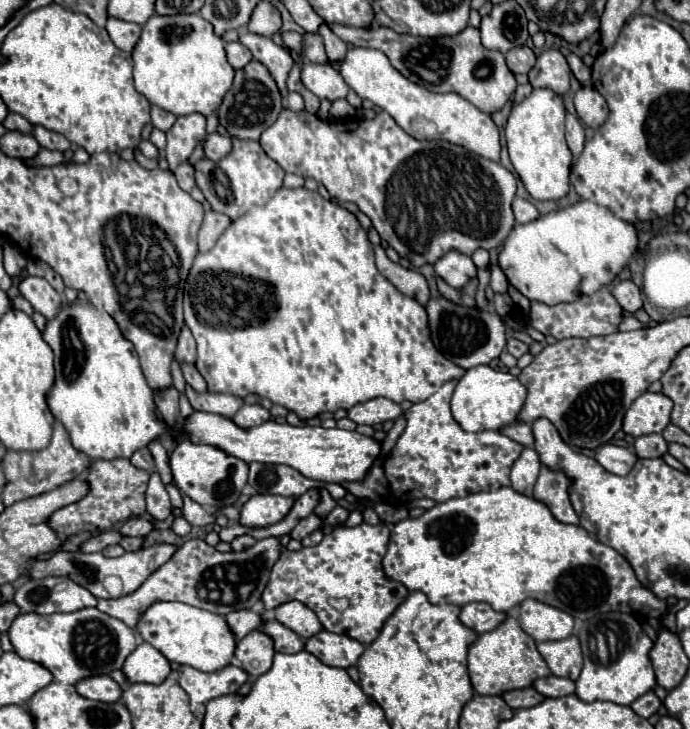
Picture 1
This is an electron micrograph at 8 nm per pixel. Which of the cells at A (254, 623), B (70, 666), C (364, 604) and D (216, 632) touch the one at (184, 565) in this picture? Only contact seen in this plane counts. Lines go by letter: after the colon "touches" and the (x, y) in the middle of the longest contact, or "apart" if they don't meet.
A: touches (239, 610)
B: touches (114, 618)
C: touches (269, 575)
D: touches (178, 602)

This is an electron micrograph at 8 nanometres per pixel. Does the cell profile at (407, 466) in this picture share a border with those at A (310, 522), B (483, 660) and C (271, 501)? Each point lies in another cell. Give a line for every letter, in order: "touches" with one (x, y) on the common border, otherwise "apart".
A: apart
B: apart
C: apart

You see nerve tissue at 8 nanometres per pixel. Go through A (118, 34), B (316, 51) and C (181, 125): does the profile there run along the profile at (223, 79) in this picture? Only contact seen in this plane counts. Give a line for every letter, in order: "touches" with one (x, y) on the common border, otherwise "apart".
A: touches (138, 39)
B: apart
C: touches (193, 112)

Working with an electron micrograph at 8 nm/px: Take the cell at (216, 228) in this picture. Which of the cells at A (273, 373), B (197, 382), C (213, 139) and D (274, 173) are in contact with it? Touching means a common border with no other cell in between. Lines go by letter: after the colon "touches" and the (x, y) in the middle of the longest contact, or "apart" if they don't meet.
A: touches (217, 240)
B: apart
C: apart
D: touches (223, 214)

